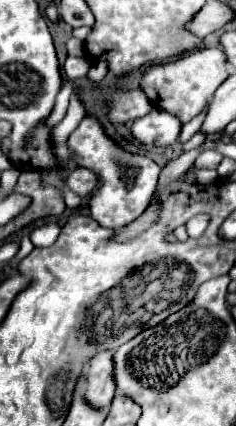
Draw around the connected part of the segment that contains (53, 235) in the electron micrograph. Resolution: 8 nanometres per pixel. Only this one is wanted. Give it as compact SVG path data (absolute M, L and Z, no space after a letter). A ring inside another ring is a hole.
M55 221L45 223L45 225L37 227L37 229L31 233L31 243L33 243L35 247L51 247L51 245L57 241L59 231L61 231L61 227L59 227Z

